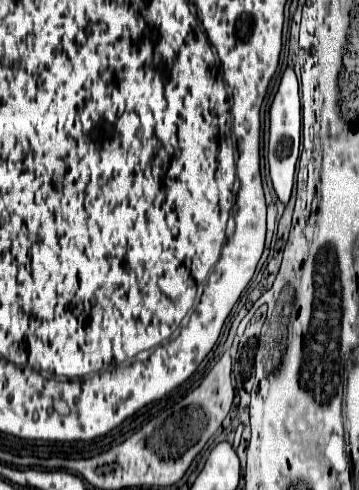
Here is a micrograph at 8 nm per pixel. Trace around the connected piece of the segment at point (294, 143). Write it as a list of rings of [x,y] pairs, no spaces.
[[[291,67],[283,73],[283,79],[279,83],[279,91],[273,99],[271,111],[269,111],[269,171],[273,179],[273,187],[277,197],[287,203],[291,197],[293,187],[293,175],[295,175],[295,163],[299,157],[299,125],[301,125],[301,109],[299,109],[299,81]]]

